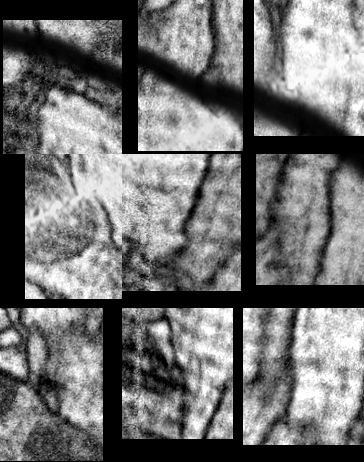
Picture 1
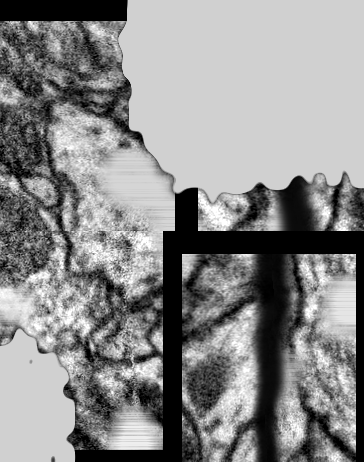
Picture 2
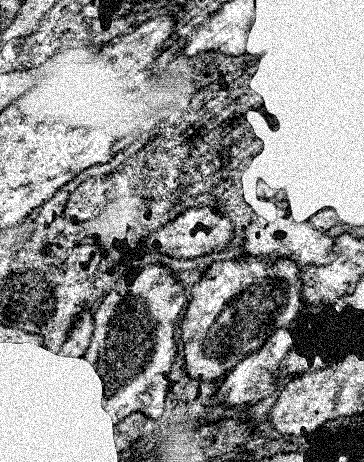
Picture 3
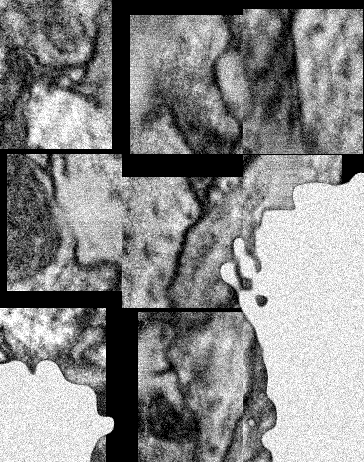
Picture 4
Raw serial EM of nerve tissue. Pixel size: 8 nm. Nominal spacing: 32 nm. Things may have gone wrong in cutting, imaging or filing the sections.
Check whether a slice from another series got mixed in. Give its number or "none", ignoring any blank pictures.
3

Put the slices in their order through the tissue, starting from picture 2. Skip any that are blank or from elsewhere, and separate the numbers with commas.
2, 4, 1

